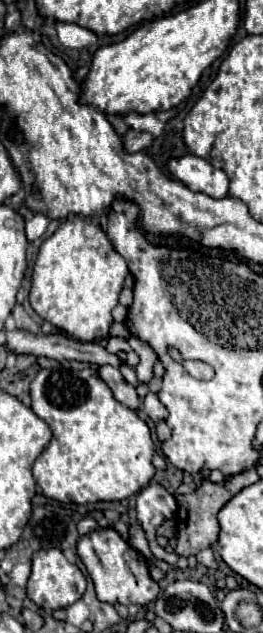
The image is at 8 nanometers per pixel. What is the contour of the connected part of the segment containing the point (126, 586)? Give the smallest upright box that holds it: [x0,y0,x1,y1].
[78,527,160,605]

